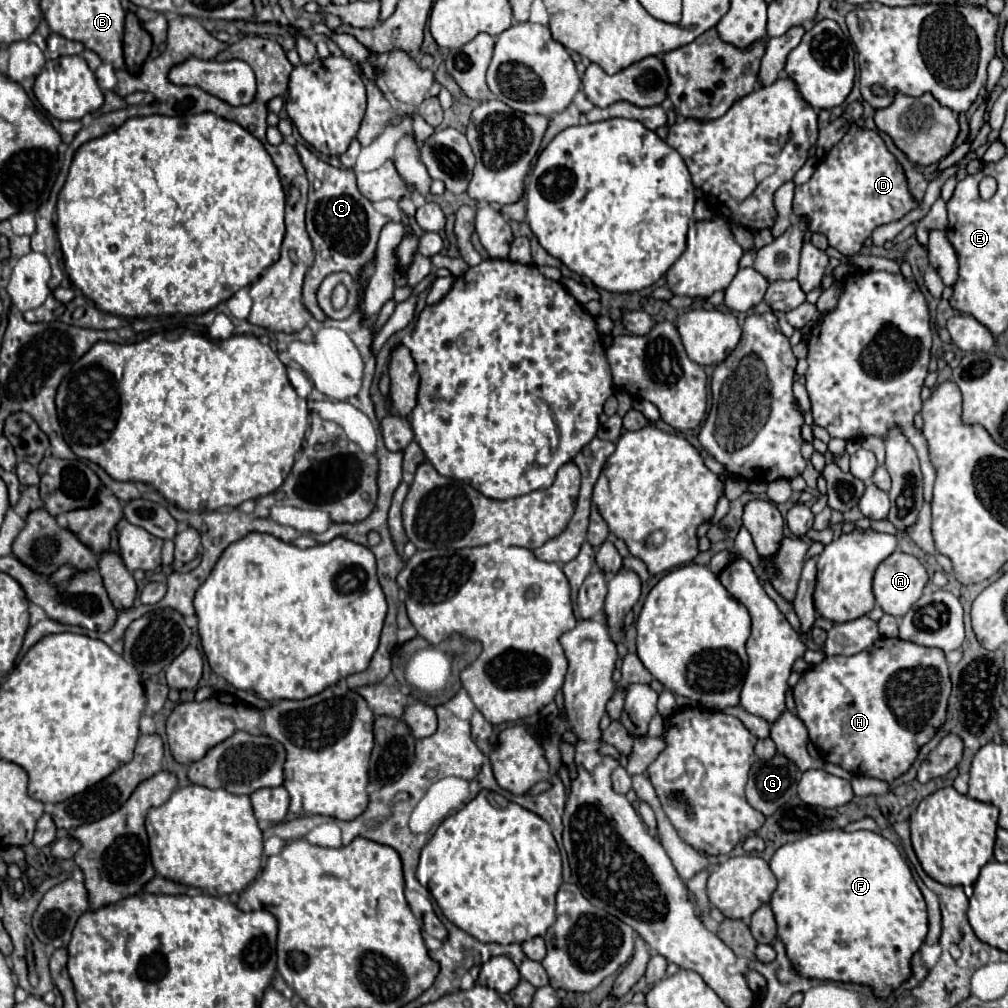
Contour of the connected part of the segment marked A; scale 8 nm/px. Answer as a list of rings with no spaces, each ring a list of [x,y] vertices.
[[[894,551],[874,573],[876,603],[884,613],[902,617],[922,597],[928,579],[924,565],[916,557]]]

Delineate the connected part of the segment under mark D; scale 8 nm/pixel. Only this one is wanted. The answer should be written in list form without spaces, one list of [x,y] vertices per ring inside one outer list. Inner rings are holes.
[[[852,123],[846,135],[842,137],[842,141],[818,161],[810,181],[794,189],[794,215],[804,217],[812,233],[824,233],[830,247],[838,249],[844,255],[860,253],[864,239],[868,239],[876,227],[892,221],[900,221],[908,211],[912,211],[918,205],[920,201],[916,201],[908,191],[908,181],[902,165],[886,149],[884,139],[876,131],[858,127],[856,123]]]

